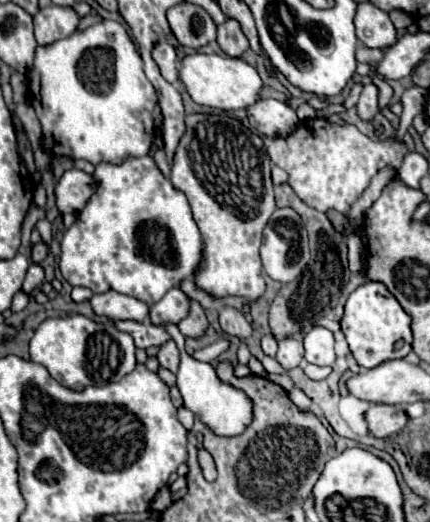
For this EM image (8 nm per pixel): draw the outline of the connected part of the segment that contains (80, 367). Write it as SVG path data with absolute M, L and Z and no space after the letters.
M79 313L47 317L29 341L29 355L31 361L47 367L53 379L59 379L59 383L71 389L119 381L123 375L131 373L137 363L131 335L119 331L111 323L97 323Z

